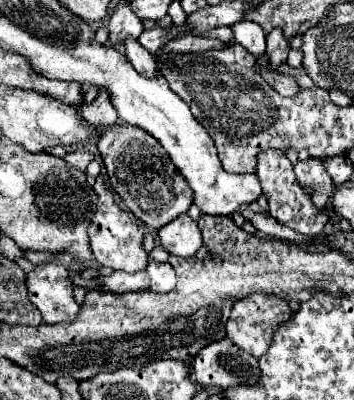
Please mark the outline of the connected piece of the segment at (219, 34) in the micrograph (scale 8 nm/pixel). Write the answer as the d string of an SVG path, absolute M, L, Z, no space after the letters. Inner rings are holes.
M222 26L222 28L214 28L206 32L208 38L218 38L220 42L234 42L234 32L232 26Z

